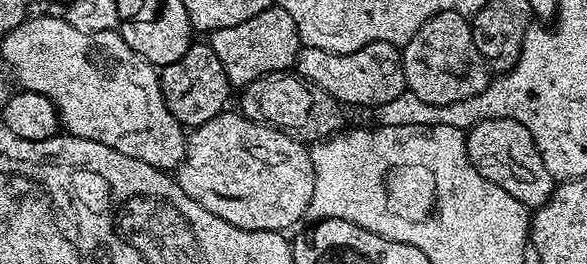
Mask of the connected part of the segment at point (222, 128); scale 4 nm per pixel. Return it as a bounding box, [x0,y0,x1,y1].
[177,113,315,232]

